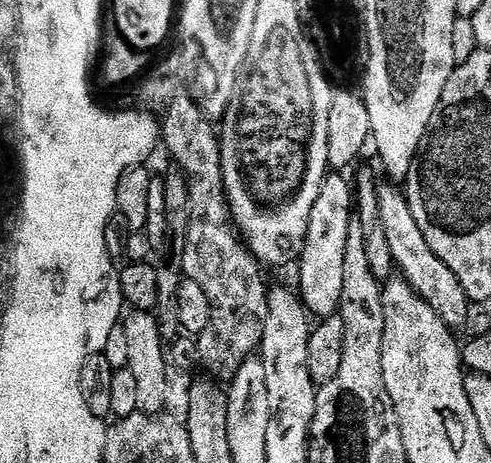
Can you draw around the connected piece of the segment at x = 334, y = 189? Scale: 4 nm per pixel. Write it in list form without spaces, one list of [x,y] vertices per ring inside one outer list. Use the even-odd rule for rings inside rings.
[[[342,174],[327,175],[324,186],[320,186],[320,198],[316,198],[316,206],[312,206],[312,214],[308,218],[308,234],[304,238],[302,255],[296,261],[298,268],[297,291],[302,297],[302,304],[307,313],[314,318],[333,316],[339,311],[344,290],[344,250],[352,231],[353,189],[351,181],[346,181]]]

